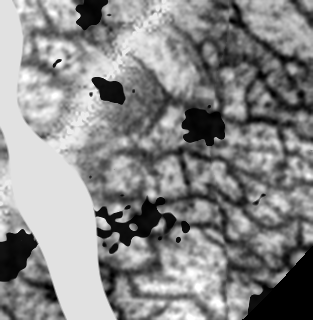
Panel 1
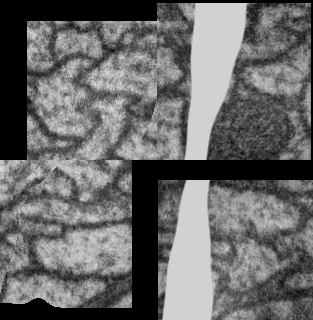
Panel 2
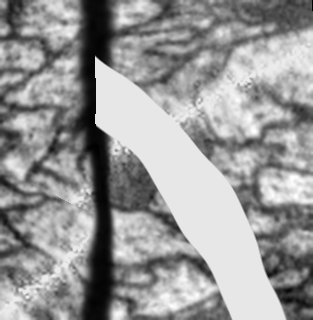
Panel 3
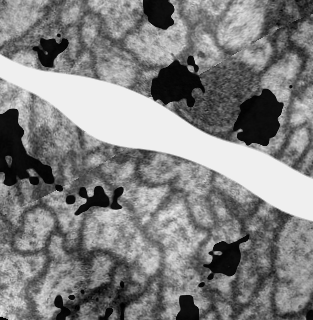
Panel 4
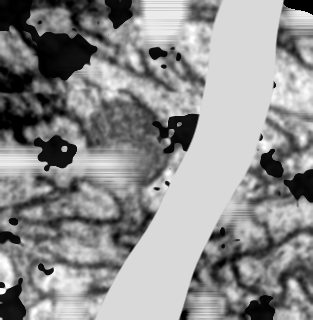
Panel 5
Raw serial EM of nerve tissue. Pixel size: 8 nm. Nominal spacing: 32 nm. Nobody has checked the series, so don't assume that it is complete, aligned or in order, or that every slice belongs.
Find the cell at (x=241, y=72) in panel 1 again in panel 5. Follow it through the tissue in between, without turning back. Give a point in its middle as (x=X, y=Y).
(x=303, y=164)

